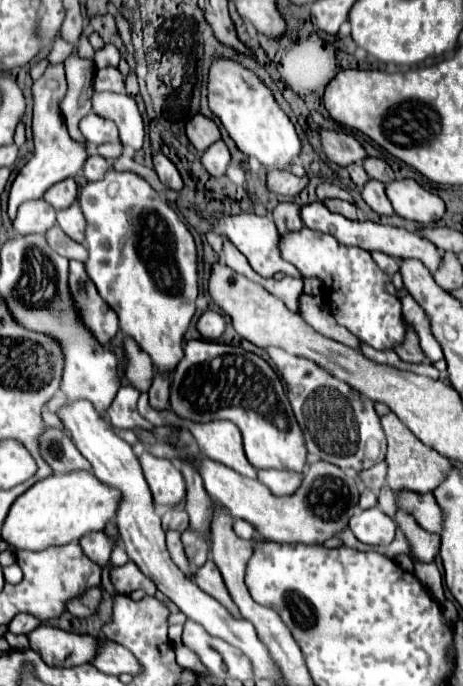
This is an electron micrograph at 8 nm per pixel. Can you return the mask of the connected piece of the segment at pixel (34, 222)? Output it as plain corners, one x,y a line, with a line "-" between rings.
35,199
35,201
25,201
19,207
17,217
13,221
13,231
15,235
21,237
27,237
31,233
43,235
53,225
55,225
55,209
47,205
43,199

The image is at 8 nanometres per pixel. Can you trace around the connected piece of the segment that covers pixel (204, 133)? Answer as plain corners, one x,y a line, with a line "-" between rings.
195,115
189,123
187,123
187,137
193,143
193,147
203,153
205,149
209,149
215,141
221,139
219,127
215,125
215,121
203,117
203,115

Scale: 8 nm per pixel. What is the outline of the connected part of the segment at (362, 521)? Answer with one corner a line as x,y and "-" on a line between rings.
377,507
357,511
349,521
349,529
361,543
367,545
389,545
395,537
395,521

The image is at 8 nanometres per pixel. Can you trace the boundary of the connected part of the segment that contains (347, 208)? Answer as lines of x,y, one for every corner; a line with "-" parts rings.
329,199
329,201
325,201
325,205
327,205
333,213
339,213
339,215
343,215
343,217
347,217
347,219
353,219
353,221
359,219
359,215
357,215
357,207
355,207
353,203
349,203
349,201

